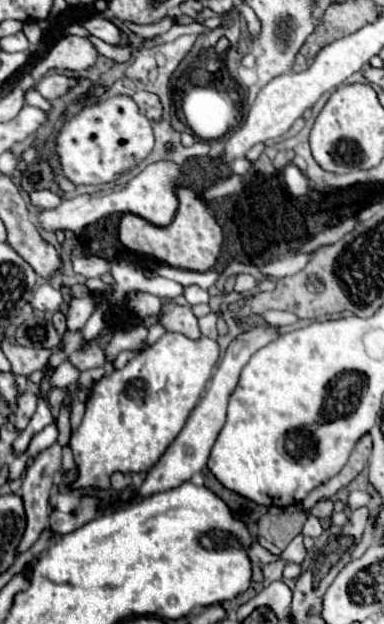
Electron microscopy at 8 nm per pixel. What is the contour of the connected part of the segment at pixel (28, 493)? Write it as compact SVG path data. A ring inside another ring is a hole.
M54 443L52 447L38 453L34 463L28 467L20 495L26 509L26 531L20 541L18 553L28 551L46 529L50 513L50 491L54 475L62 469L62 447Z

